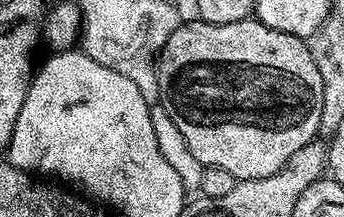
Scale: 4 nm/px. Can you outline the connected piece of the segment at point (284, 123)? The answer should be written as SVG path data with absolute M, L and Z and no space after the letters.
M196 18L190 19L190 24L181 22L174 33L167 38L160 57L157 60L159 90L161 91L160 107L171 114L171 122L179 126L179 134L191 146L191 154L199 158L204 167L219 167L233 174L237 180L251 178L267 178L275 174L307 142L311 142L318 135L323 114L323 78L319 78L319 66L315 66L315 58L311 58L308 43L300 36L292 36L283 30L271 30L271 26L263 26L256 18L243 22L227 22L226 24L208 24Z

